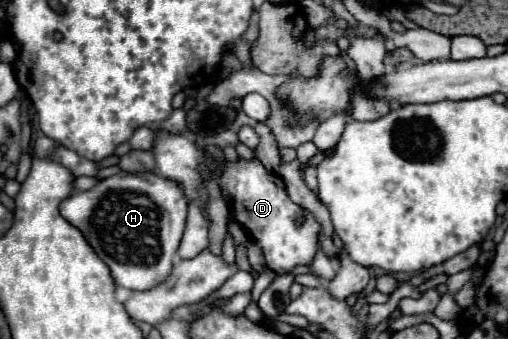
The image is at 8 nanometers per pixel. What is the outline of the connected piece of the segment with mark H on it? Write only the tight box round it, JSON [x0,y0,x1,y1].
[58,172,188,290]

